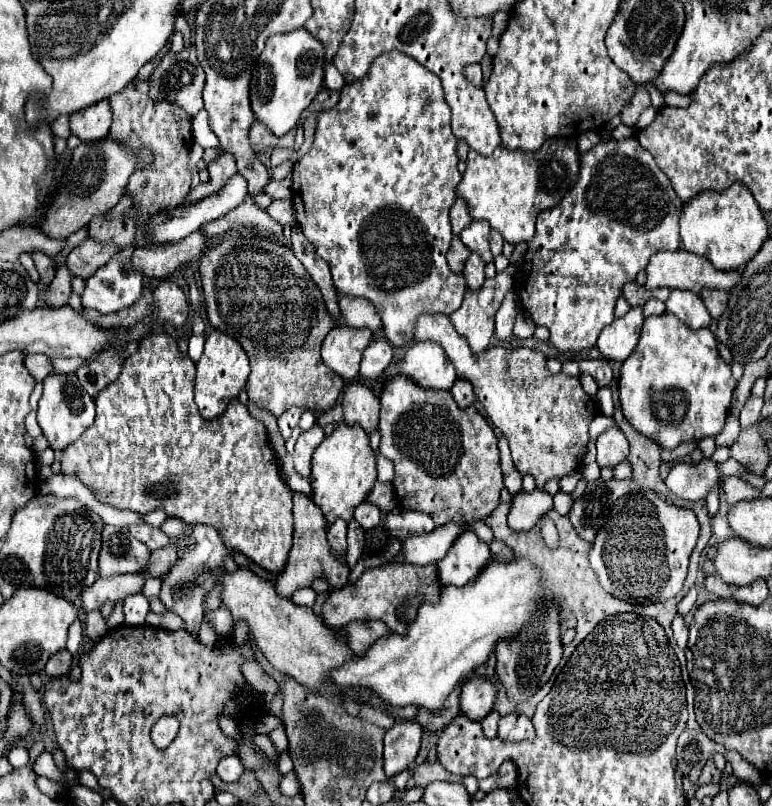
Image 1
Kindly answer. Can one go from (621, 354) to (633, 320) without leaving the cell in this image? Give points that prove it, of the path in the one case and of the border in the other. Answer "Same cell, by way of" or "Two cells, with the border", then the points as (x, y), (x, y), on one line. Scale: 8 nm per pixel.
Same cell, by way of (627, 333)

